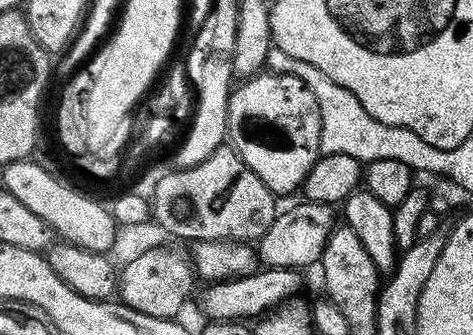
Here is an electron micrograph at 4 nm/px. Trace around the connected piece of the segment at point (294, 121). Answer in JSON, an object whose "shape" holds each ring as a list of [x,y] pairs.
{"shape":[[[272,72],[254,74],[240,85],[229,96],[227,131],[228,141],[237,151],[238,159],[274,196],[300,191],[307,172],[311,172],[322,155],[321,117],[315,92],[311,92],[299,76]]]}

